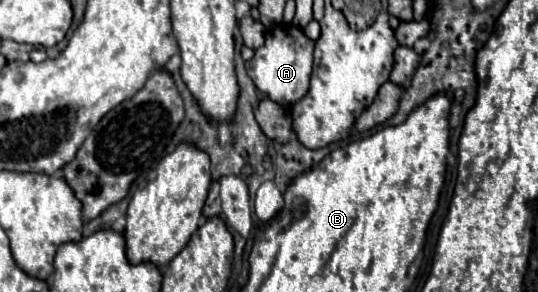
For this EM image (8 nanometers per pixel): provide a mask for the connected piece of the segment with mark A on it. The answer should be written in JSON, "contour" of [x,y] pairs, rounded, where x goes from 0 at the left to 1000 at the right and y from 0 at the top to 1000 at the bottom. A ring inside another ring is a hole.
{"contour":[[[520,82],[513,89],[513,103],[498,110],[491,158],[472,178],[472,199],[465,212],[457,212],[457,240],[487,322],[506,336],[520,363],[539,370],[572,315],[580,205],[584,205],[580,178],[584,178],[584,144],[554,89]]]}

